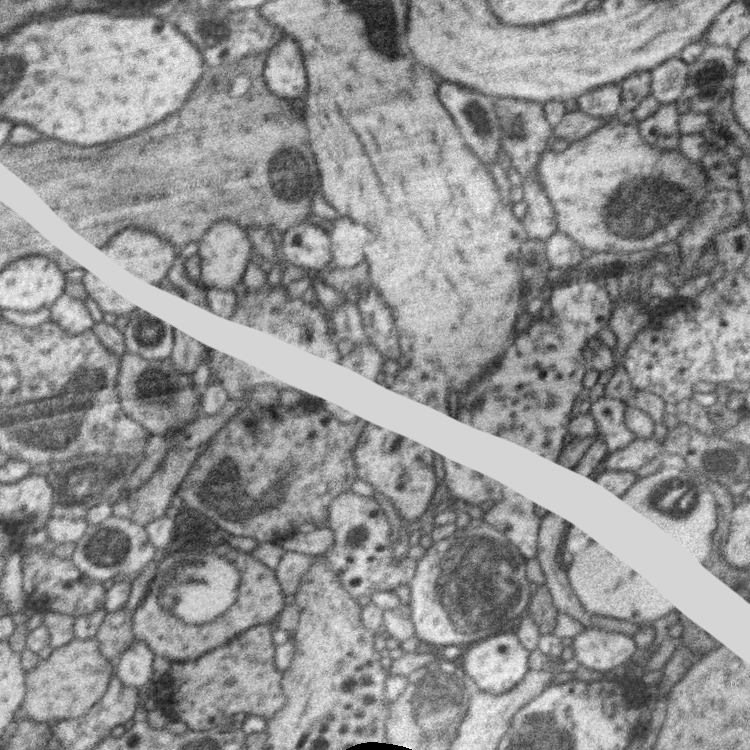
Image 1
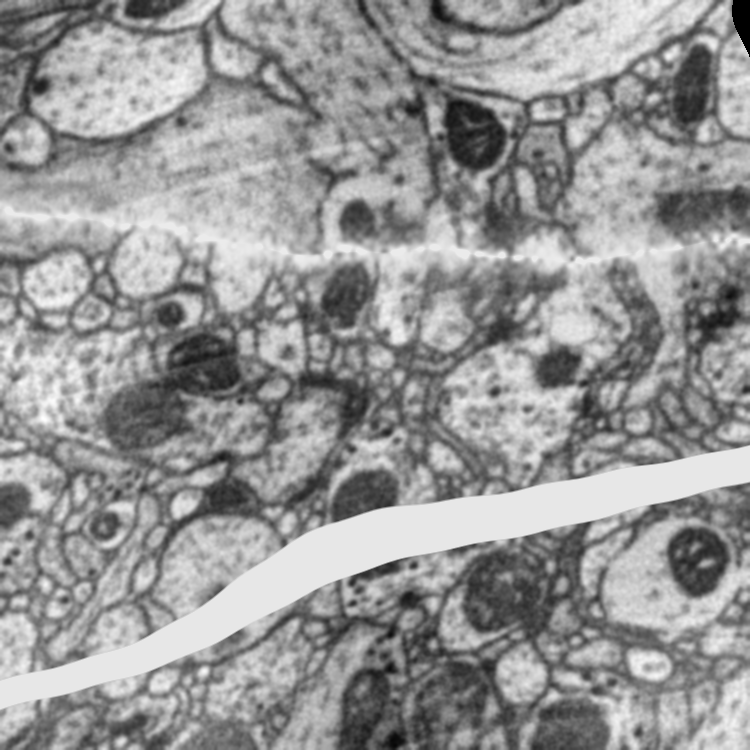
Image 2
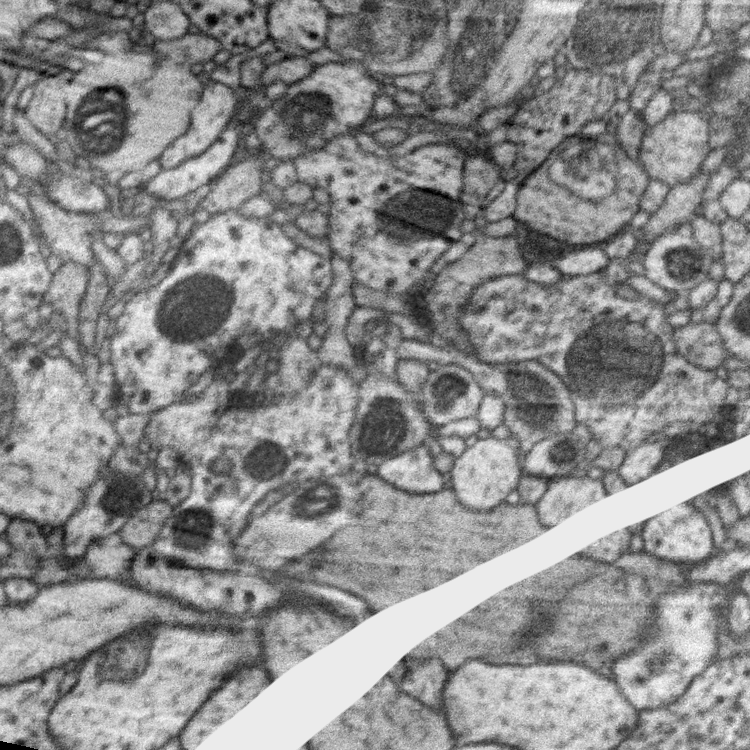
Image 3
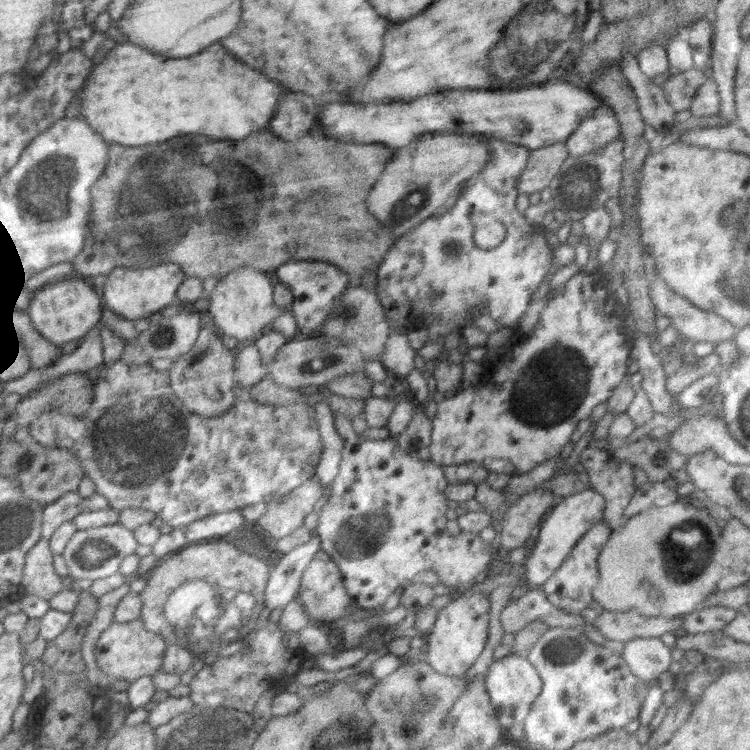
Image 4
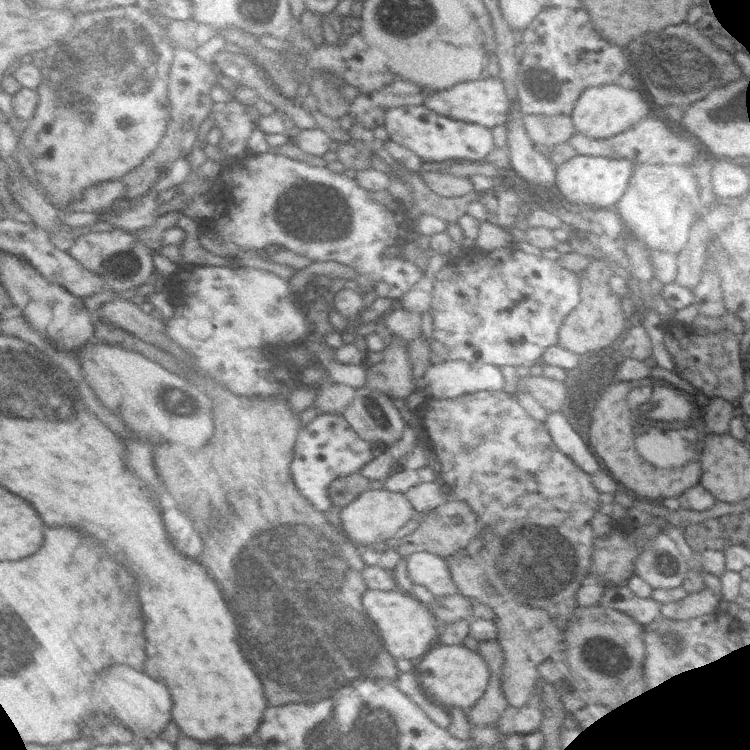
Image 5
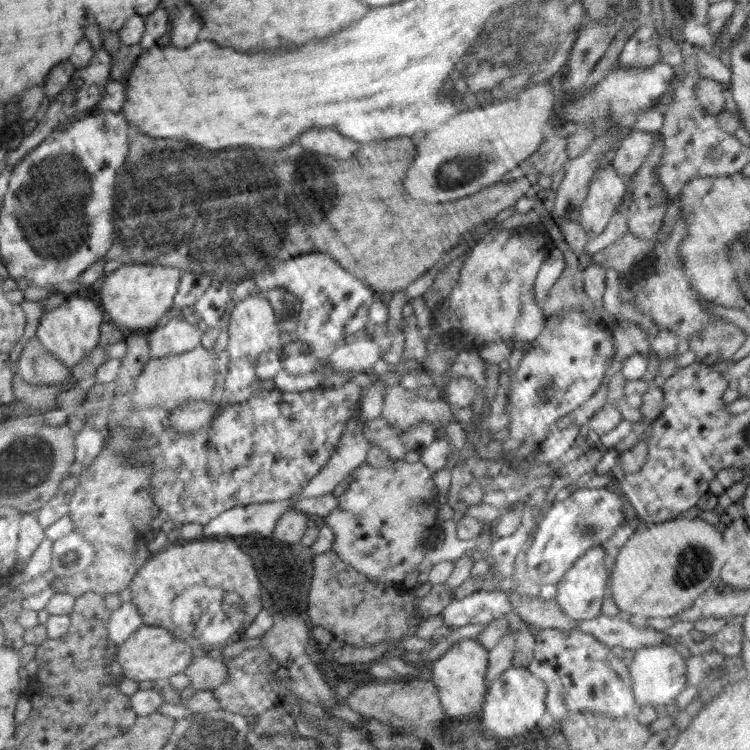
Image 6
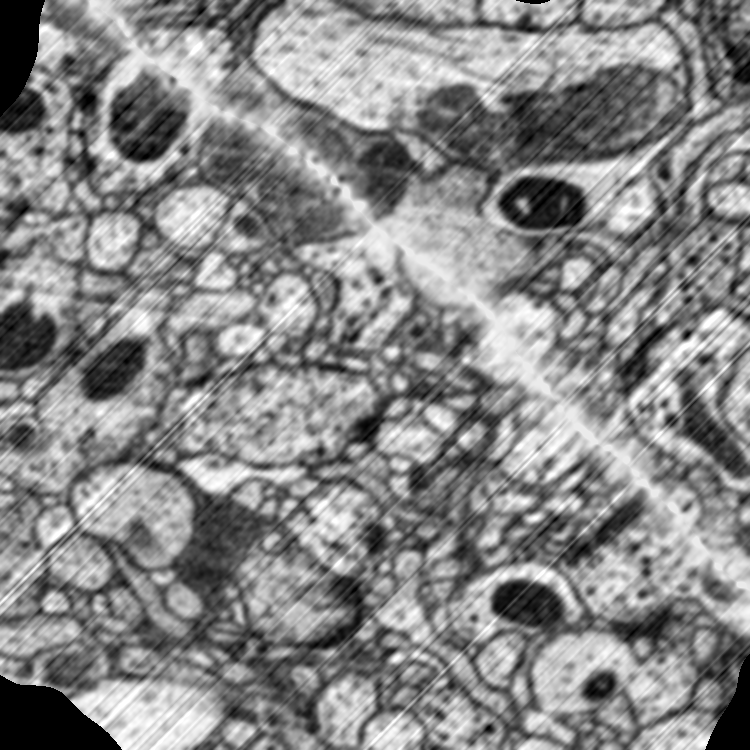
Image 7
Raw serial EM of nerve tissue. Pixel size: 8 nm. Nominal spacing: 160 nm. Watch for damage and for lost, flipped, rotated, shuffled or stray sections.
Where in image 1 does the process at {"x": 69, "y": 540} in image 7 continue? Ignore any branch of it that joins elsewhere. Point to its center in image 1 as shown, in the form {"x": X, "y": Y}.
{"x": 66, "y": 686}

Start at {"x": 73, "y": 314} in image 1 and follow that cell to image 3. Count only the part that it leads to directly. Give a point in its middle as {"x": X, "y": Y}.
{"x": 639, "y": 461}

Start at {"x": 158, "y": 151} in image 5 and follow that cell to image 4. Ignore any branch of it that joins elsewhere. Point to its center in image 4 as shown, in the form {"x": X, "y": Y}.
{"x": 699, "y": 326}

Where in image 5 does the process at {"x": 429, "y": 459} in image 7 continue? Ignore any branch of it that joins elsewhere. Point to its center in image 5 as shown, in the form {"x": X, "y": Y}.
{"x": 392, "y": 375}

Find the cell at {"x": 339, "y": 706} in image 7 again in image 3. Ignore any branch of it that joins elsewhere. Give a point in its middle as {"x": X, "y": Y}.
{"x": 333, "y": 101}

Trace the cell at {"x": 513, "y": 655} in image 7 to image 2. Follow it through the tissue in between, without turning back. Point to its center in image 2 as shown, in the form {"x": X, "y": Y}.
{"x": 594, "y": 558}

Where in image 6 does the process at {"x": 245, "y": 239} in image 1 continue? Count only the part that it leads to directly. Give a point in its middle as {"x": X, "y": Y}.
{"x": 253, "y": 330}

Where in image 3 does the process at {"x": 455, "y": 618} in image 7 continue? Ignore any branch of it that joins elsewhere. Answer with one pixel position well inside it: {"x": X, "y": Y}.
{"x": 169, "y": 183}

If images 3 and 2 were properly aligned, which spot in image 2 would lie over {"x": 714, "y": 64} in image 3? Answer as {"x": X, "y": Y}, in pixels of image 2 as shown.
{"x": 105, "y": 744}

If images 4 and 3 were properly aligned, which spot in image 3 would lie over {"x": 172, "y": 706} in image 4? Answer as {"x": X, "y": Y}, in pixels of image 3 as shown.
{"x": 633, "y": 76}

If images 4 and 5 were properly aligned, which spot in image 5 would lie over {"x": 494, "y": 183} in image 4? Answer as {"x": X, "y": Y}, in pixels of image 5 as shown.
{"x": 151, "y": 350}

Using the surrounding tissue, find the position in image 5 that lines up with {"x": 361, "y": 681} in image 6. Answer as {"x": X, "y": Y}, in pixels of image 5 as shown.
{"x": 658, "y": 257}

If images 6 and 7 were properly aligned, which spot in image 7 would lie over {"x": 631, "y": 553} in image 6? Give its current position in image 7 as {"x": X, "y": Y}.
{"x": 554, "y": 639}

